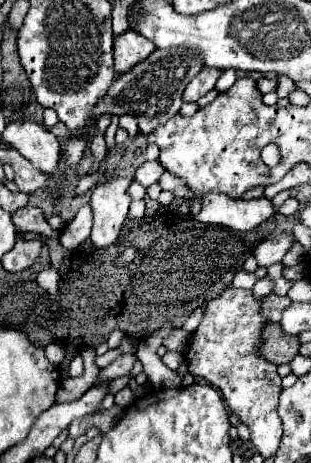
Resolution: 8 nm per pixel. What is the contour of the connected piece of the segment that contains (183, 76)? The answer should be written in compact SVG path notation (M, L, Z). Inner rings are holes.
M182 46L156 48L152 56L148 56L144 62L136 64L132 70L120 74L112 82L112 86L108 88L104 98L92 110L90 126L96 124L102 114L110 114L110 116L132 114L138 120L140 134L144 134L144 136L152 134L152 130L156 130L158 126L168 122L172 116L176 116L176 112L180 110L180 104L182 104L182 92L184 92L186 84L196 74L200 74L202 68L204 68L202 58L190 48L182 48Z

